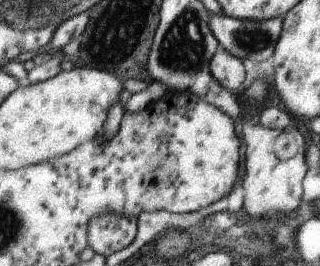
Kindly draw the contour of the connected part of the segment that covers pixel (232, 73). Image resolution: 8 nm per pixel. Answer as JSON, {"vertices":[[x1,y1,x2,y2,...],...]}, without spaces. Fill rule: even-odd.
{"vertices":[[224,46,217,50,212,60,212,72,214,78,230,92,238,90,244,84,247,73,241,58,233,55]]}

